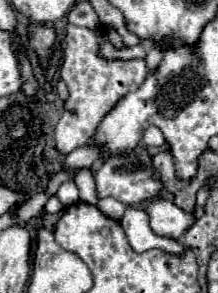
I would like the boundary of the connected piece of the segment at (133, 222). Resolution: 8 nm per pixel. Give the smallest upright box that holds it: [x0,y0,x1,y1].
[120,208,184,254]

